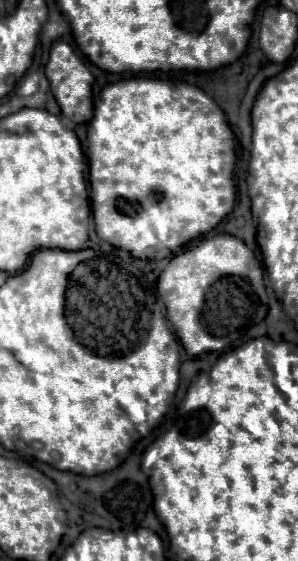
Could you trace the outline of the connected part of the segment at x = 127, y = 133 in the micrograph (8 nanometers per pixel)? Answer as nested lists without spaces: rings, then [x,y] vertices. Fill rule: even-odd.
[[[131,78],[108,84],[95,104],[87,142],[91,162],[89,182],[97,234],[101,240],[131,252],[135,258],[161,260],[165,258],[165,252],[177,252],[187,242],[211,232],[233,210],[233,132],[221,108],[194,85],[156,78]],[[117,198],[139,202],[141,216],[120,212],[116,207]]]

